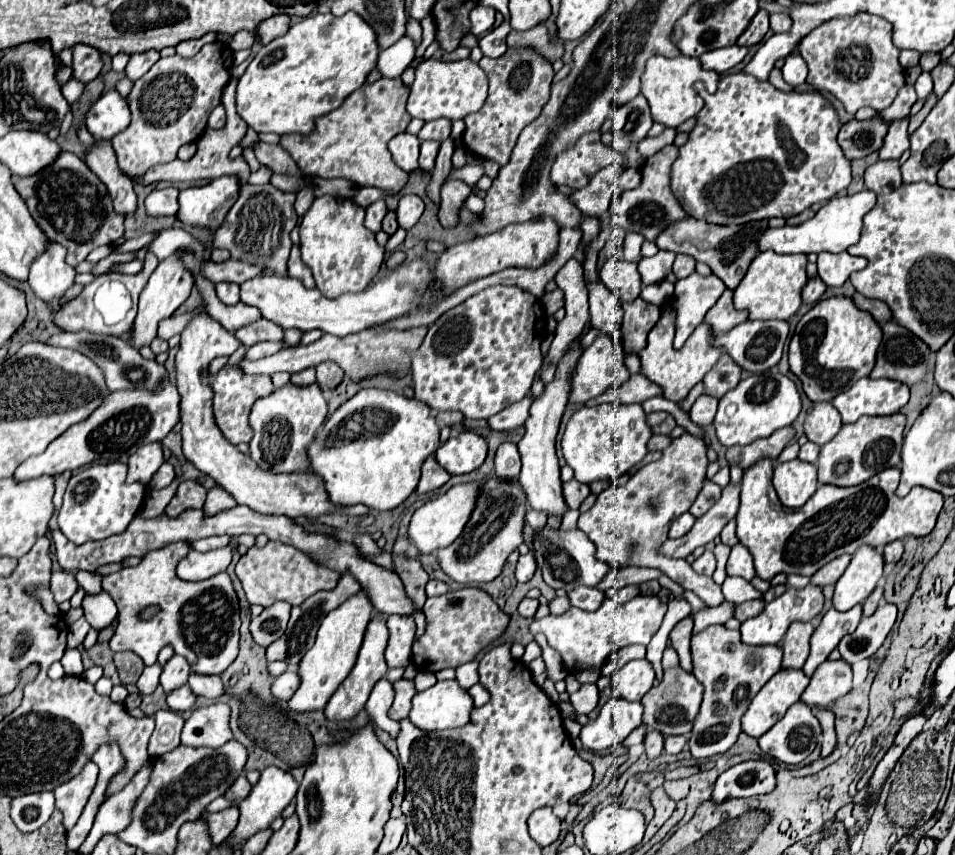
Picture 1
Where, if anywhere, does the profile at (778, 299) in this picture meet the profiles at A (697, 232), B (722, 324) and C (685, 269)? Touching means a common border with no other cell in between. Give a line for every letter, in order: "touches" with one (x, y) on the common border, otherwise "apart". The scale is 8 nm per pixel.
A: touches (746, 270)
B: touches (738, 308)
C: apart

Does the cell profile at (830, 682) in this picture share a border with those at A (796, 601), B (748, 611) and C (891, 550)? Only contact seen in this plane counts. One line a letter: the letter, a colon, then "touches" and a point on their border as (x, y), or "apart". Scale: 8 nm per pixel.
A: apart
B: apart
C: apart

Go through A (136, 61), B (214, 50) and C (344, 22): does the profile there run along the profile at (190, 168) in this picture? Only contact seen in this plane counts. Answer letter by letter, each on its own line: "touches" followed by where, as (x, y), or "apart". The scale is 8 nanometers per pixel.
A: apart
B: touches (158, 164)
C: touches (236, 106)

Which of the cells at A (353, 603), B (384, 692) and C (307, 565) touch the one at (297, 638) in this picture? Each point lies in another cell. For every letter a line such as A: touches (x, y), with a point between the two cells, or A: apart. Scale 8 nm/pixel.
A: touches (321, 623)
B: apart
C: touches (316, 592)

